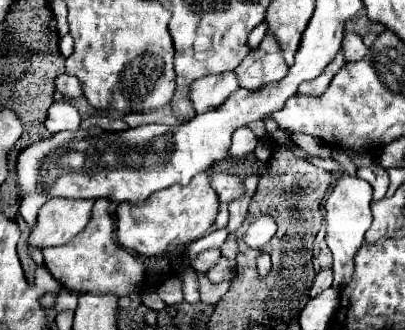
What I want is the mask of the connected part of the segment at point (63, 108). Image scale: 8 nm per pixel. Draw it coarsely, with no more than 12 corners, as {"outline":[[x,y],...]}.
{"outline":[[54,101],[48,109],[50,133],[76,131],[80,115],[68,101]]}

